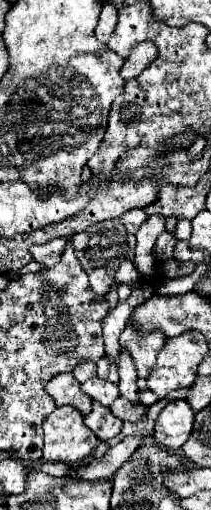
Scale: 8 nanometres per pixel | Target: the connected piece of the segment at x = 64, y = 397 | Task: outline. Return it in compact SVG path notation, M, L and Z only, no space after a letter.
M72 373L56 375L54 379L50 379L50 383L46 383L46 393L54 399L56 407L72 405L82 415L88 415L92 409L92 399L88 399L88 395L80 391L80 383L74 379Z

